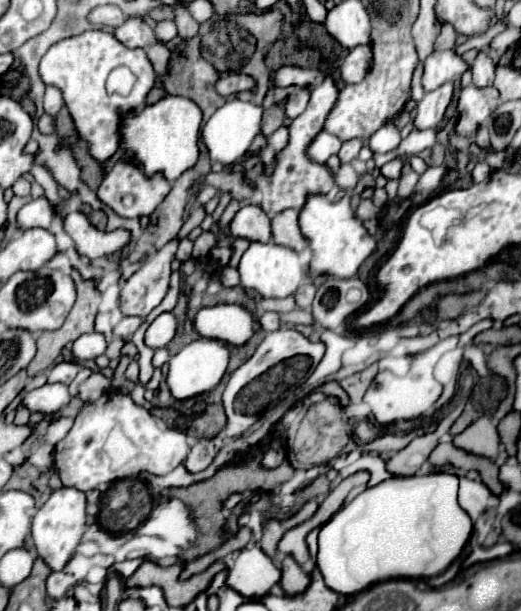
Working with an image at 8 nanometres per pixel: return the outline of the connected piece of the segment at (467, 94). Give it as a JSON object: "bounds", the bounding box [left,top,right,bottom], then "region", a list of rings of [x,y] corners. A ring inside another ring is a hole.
{"bounds":[454,85,499,137],"region":[[[473,85],[461,89],[459,95],[459,116],[454,126],[456,134],[463,137],[473,136],[473,123],[483,123],[489,113],[493,113],[493,109],[499,103],[499,93],[495,87],[489,89],[477,89]]]}

